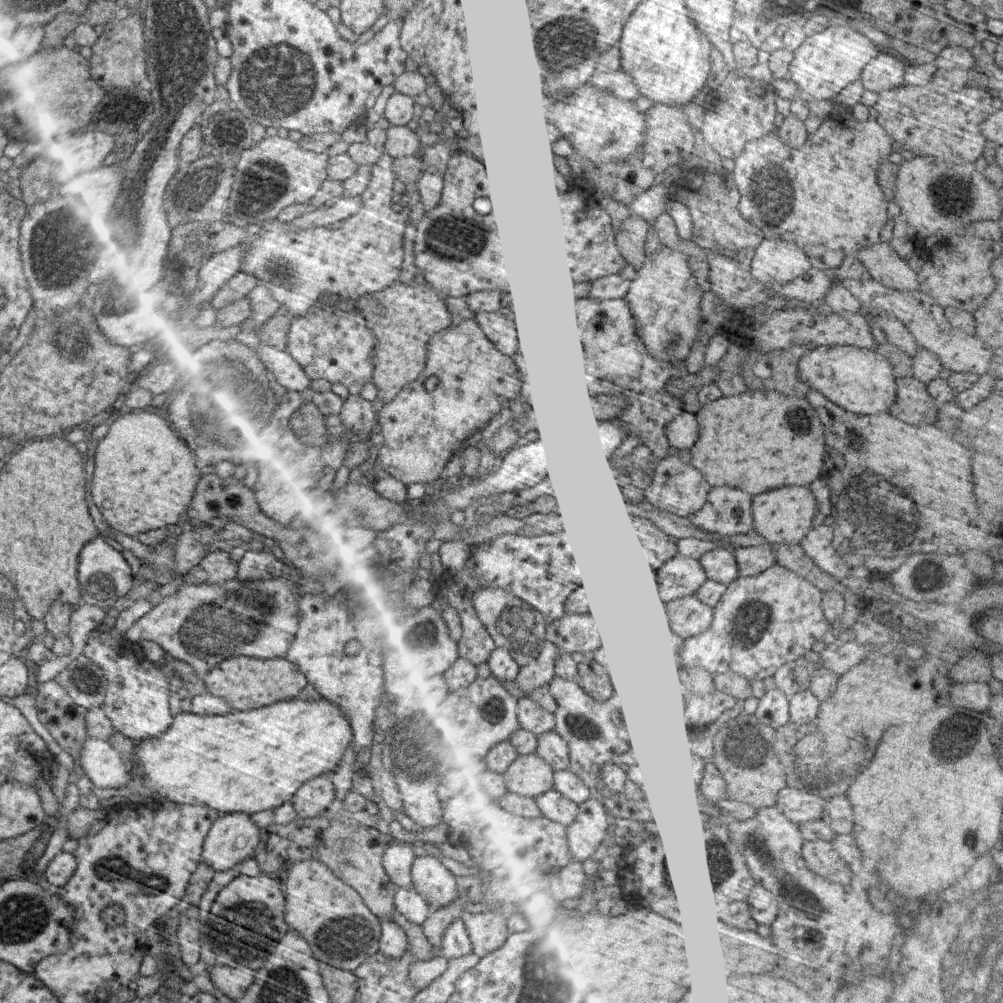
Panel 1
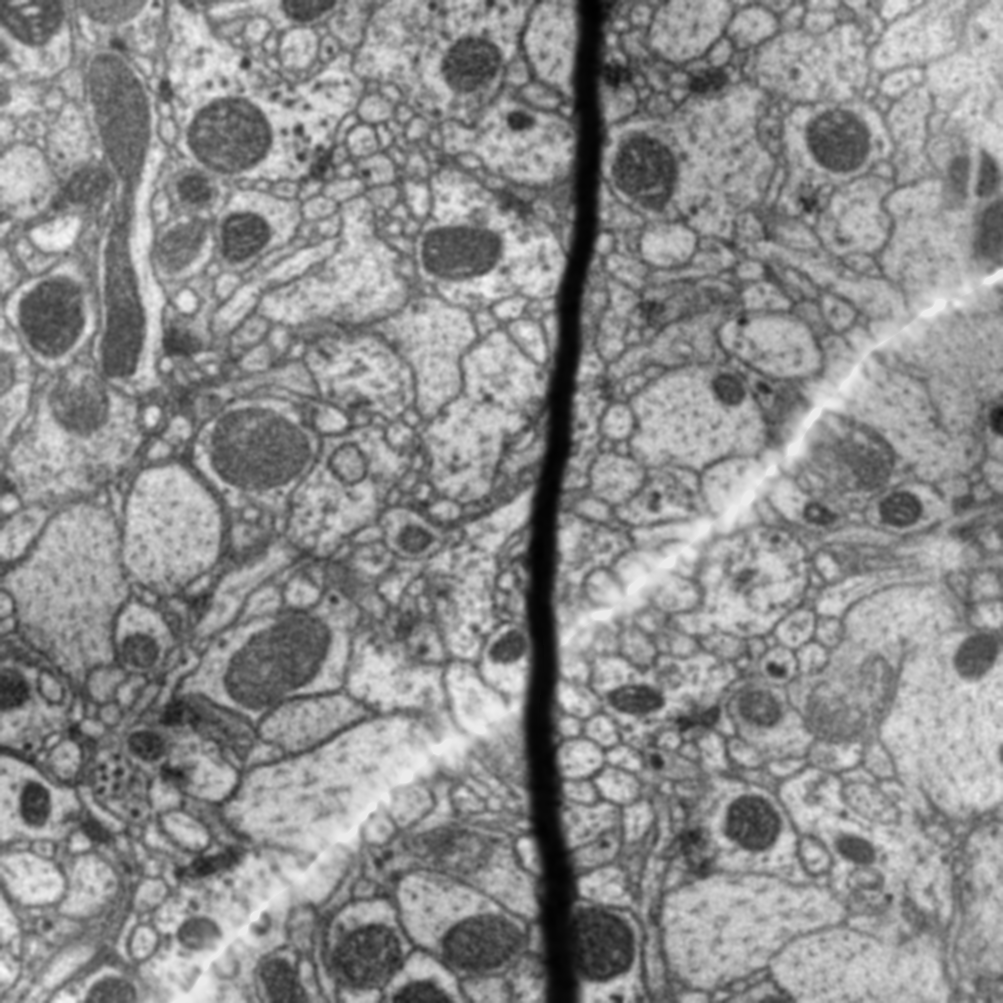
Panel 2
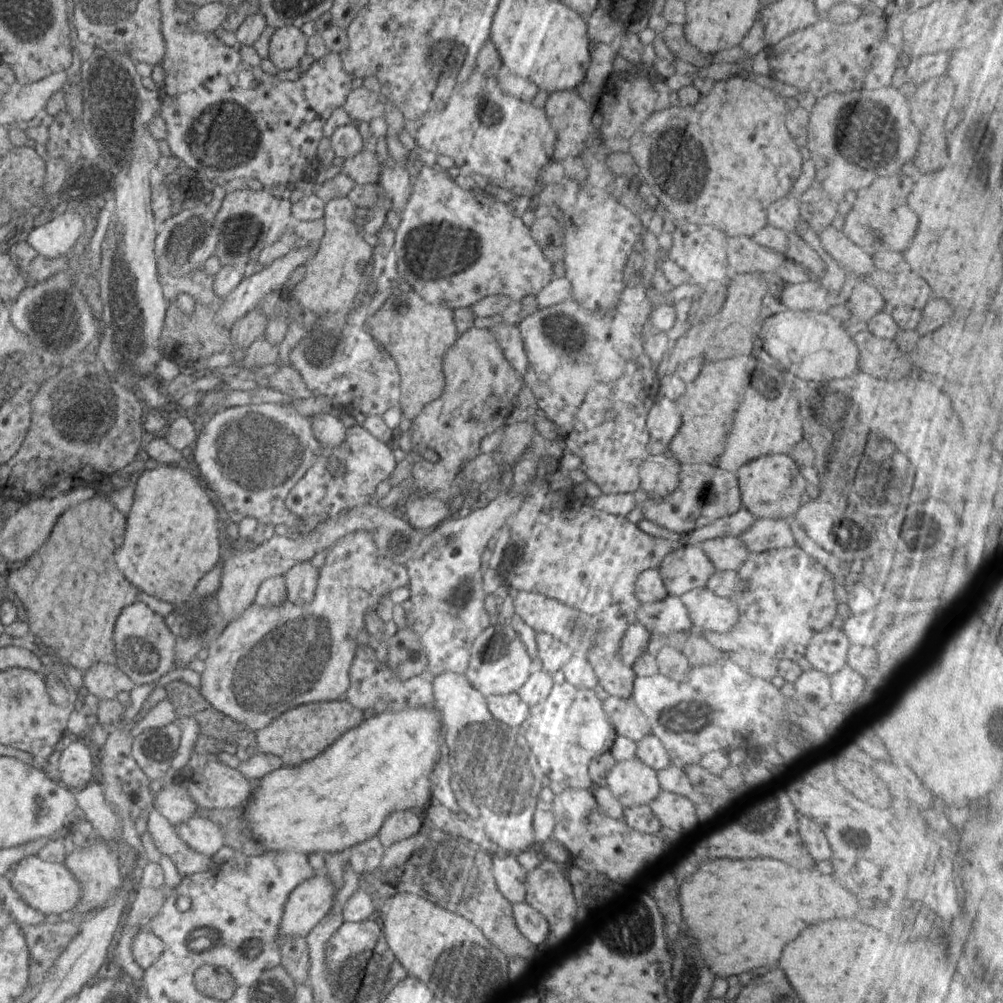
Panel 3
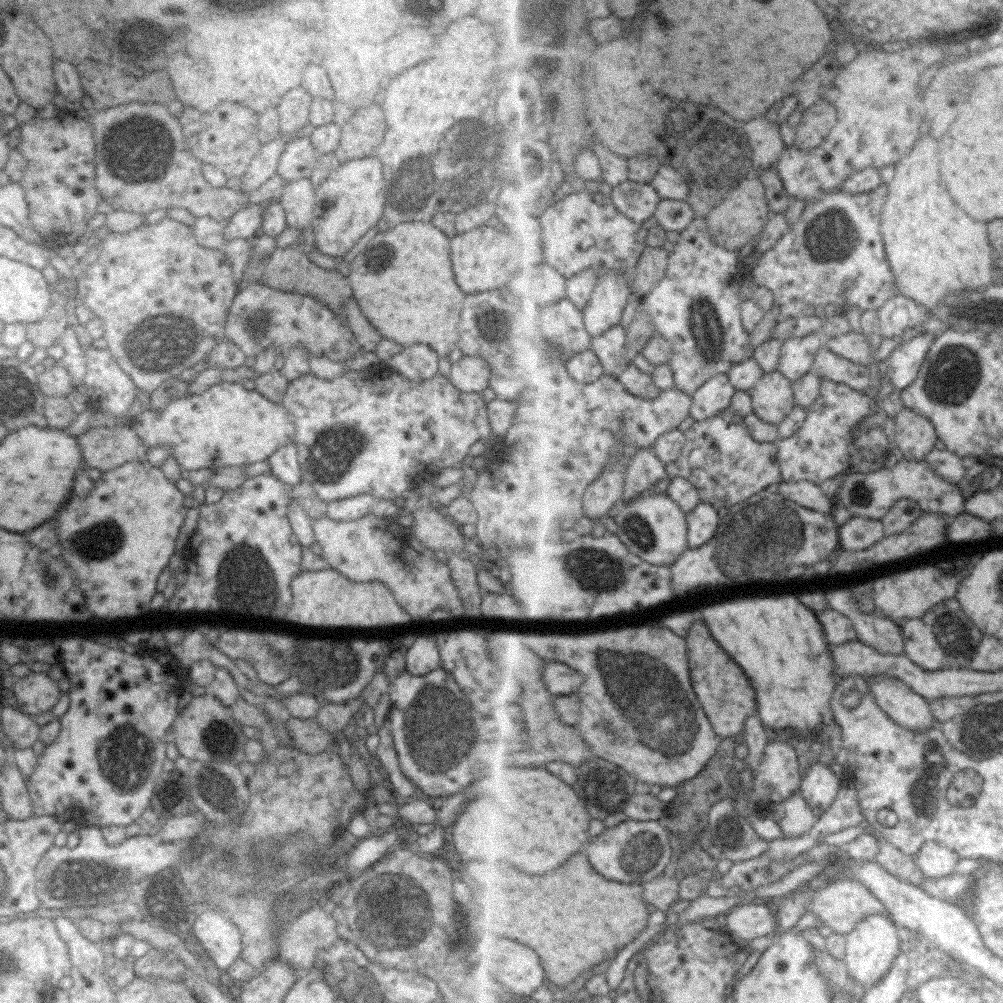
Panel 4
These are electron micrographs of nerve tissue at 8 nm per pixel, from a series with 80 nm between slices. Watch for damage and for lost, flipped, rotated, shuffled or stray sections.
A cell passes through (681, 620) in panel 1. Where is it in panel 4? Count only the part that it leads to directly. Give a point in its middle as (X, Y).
(605, 310)

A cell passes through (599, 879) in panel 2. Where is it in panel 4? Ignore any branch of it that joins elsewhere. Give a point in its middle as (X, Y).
(905, 362)

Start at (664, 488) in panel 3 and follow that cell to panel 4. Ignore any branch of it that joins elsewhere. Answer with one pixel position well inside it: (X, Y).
(471, 373)

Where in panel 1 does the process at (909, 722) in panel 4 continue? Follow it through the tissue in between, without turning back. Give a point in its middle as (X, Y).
(232, 839)

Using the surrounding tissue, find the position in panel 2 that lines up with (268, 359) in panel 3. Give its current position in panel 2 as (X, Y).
(276, 357)

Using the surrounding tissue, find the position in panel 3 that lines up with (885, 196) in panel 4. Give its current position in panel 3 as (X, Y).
(803, 861)

